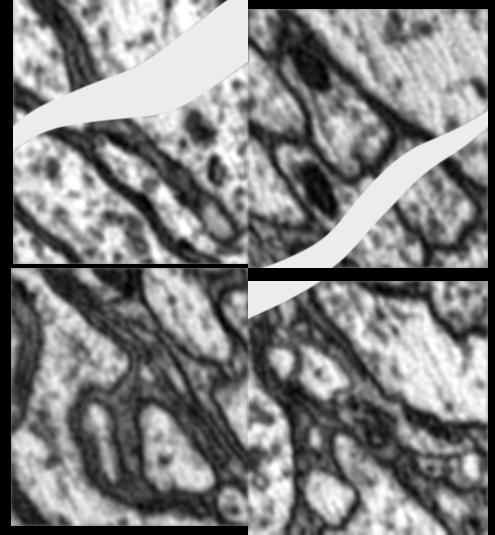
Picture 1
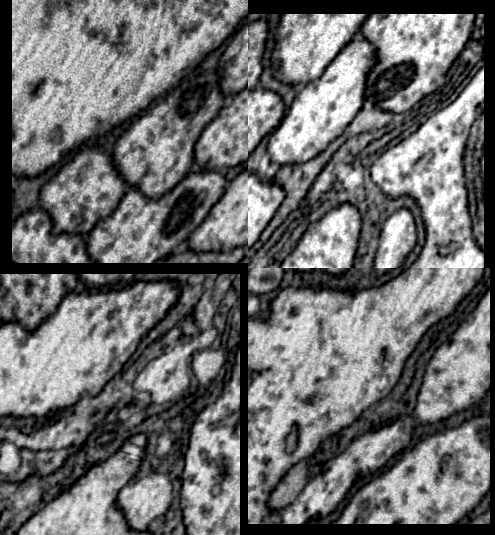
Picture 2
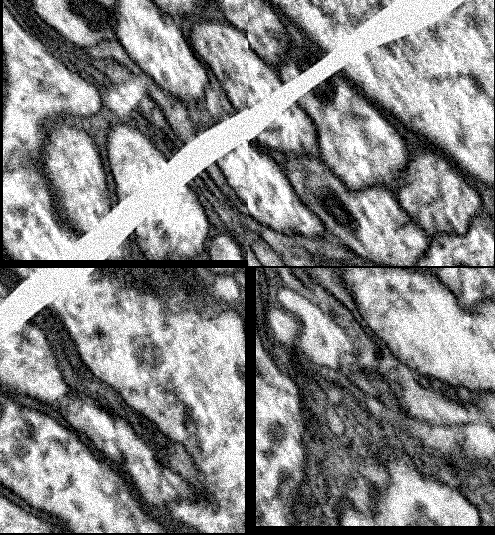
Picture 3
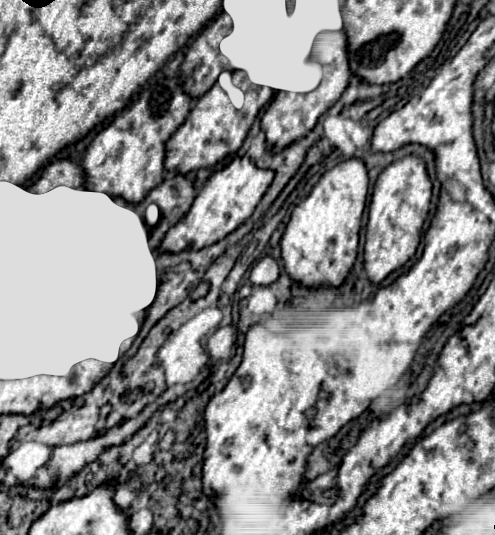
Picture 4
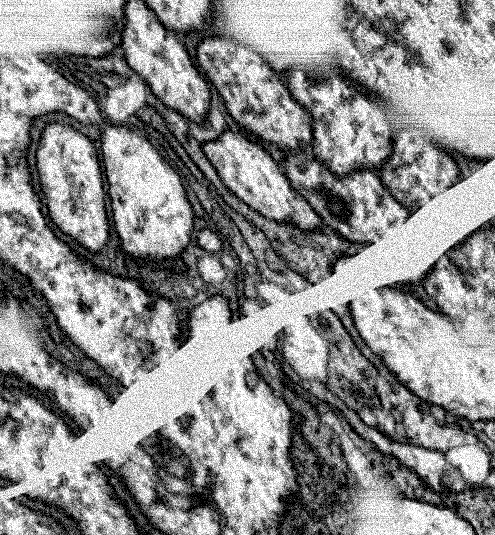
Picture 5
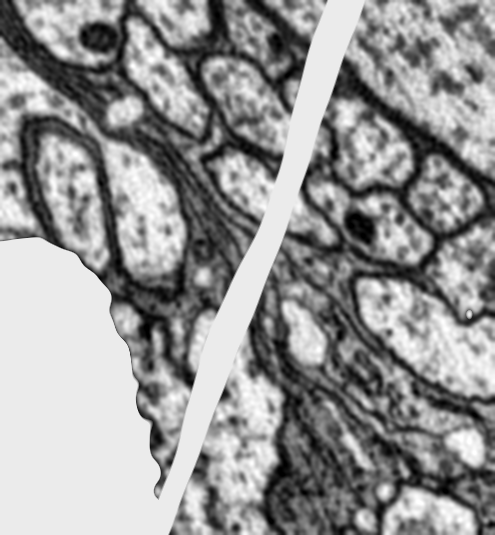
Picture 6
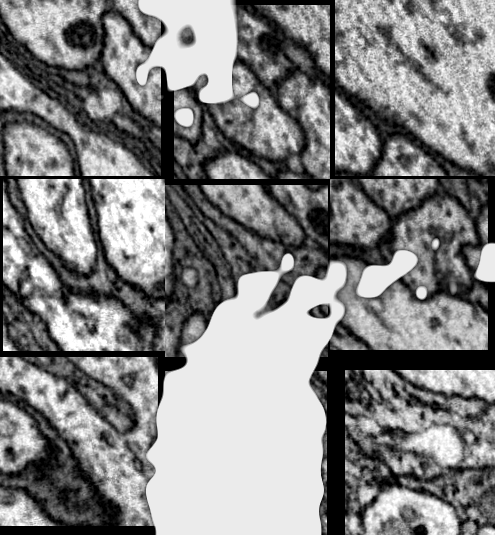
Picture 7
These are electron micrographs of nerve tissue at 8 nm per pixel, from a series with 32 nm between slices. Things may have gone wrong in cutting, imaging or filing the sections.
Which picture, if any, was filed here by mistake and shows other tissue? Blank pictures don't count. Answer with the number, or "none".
none

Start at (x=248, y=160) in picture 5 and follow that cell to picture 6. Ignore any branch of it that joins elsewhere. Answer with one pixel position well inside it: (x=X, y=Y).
(x=242, y=178)

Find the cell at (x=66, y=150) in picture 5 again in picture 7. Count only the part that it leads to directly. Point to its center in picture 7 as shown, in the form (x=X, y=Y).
(x=40, y=170)

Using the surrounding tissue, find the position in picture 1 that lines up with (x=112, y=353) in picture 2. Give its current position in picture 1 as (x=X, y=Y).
(x=375, y=356)

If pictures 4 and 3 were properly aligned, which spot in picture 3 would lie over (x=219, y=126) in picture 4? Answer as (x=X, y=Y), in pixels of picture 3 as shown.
(x=250, y=96)

